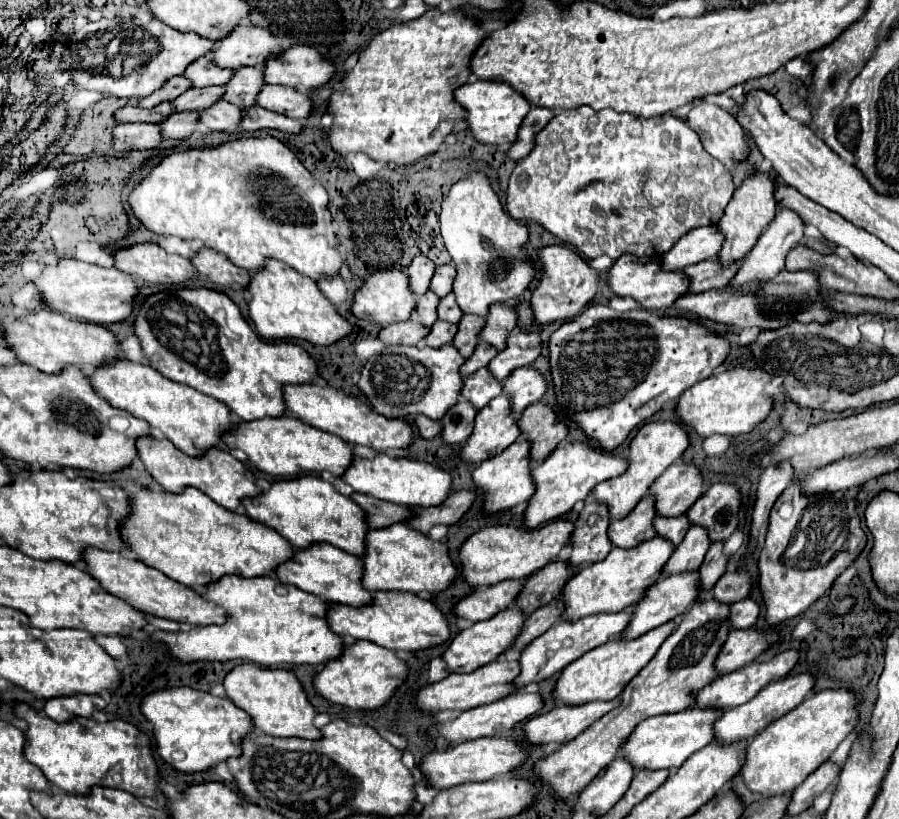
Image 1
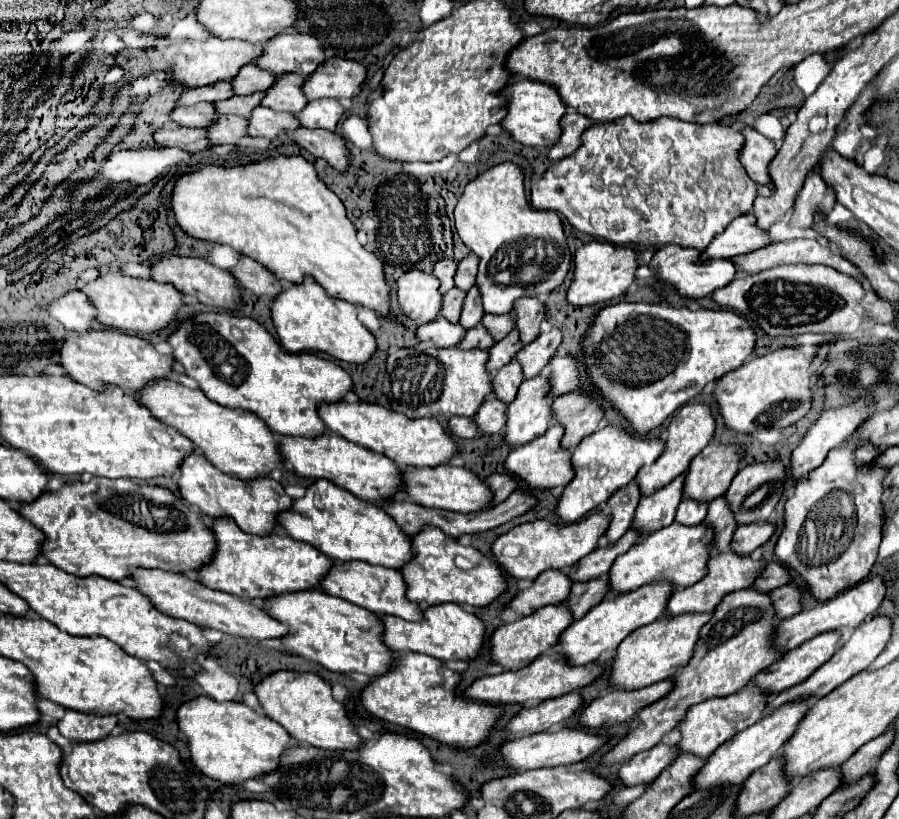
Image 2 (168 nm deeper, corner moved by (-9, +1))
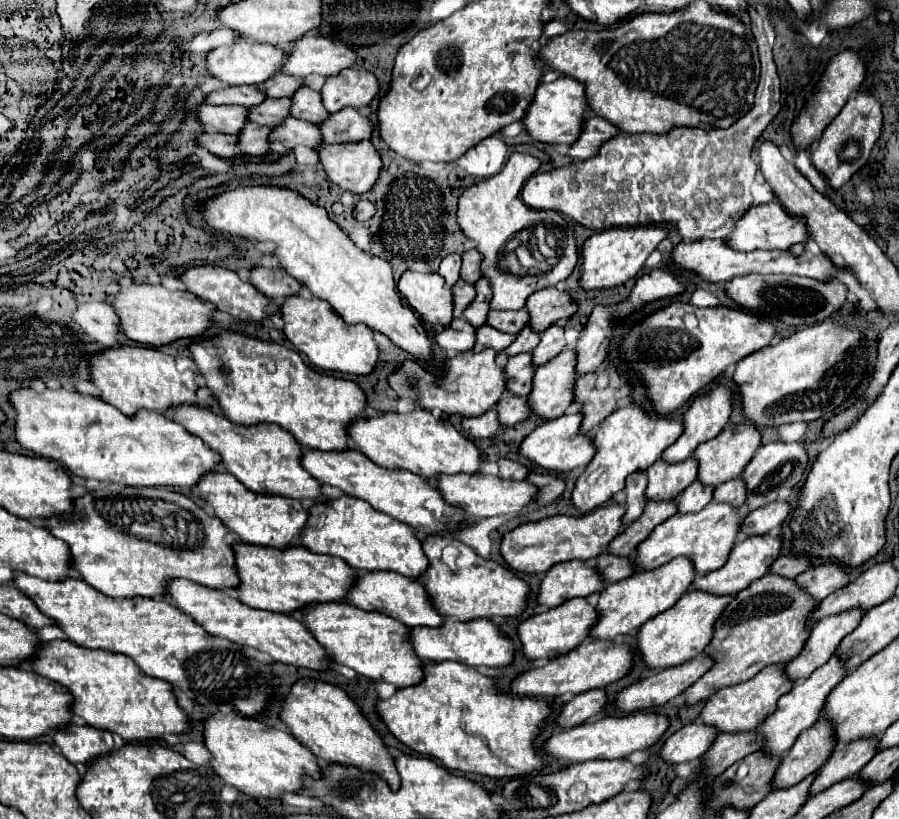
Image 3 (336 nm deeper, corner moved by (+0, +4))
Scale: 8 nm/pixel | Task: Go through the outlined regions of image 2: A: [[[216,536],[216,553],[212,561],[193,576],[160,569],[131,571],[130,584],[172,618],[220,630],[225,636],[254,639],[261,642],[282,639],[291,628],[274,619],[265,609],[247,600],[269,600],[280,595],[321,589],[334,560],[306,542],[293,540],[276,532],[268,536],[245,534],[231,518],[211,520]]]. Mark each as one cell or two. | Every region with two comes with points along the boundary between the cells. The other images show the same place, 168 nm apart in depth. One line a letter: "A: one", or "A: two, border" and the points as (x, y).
A: two, border (193, 577), (208, 587), (226, 591), (246, 601)

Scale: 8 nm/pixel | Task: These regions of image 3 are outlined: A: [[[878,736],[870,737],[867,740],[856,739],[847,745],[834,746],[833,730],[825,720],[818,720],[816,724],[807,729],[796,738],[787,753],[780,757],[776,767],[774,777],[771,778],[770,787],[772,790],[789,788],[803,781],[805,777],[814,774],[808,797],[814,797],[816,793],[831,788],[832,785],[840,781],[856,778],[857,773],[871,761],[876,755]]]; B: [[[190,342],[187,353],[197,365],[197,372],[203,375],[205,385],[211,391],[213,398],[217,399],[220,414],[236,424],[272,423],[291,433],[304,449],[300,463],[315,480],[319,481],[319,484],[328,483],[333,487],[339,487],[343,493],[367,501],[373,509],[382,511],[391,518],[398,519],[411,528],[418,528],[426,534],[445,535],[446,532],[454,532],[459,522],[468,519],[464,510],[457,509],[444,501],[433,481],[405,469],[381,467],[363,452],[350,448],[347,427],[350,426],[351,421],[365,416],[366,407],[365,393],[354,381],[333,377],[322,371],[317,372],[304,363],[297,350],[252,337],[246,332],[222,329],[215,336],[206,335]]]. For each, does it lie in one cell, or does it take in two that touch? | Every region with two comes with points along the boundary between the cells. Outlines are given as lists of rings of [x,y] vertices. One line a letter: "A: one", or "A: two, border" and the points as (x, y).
A: two, border (835, 747), (826, 760), (814, 773)
B: two, border (349, 448), (341, 450), (304, 449)

